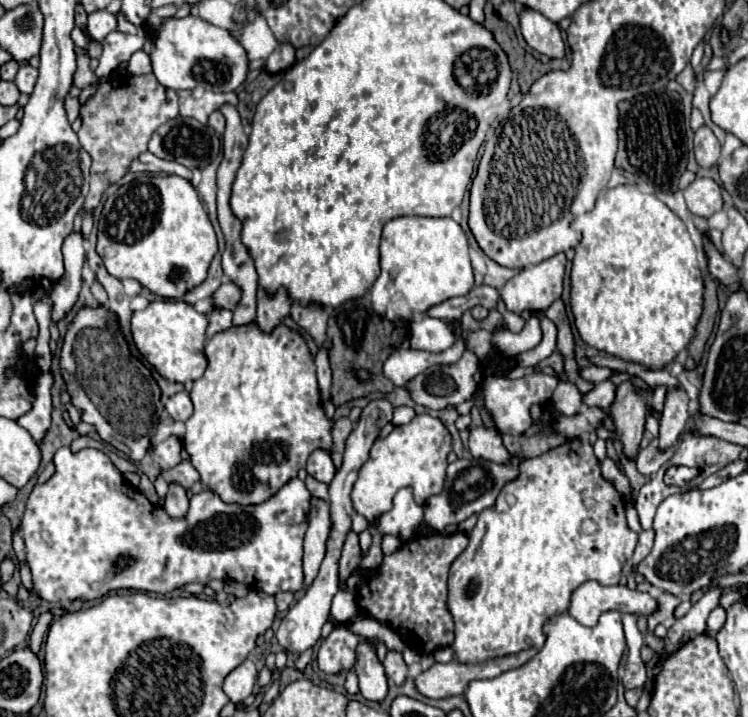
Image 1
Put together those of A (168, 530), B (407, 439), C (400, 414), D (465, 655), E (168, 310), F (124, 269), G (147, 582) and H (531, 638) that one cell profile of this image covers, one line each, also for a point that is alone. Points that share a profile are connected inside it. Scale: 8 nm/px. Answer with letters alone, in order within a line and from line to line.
A G
B
C
D H
E
F

